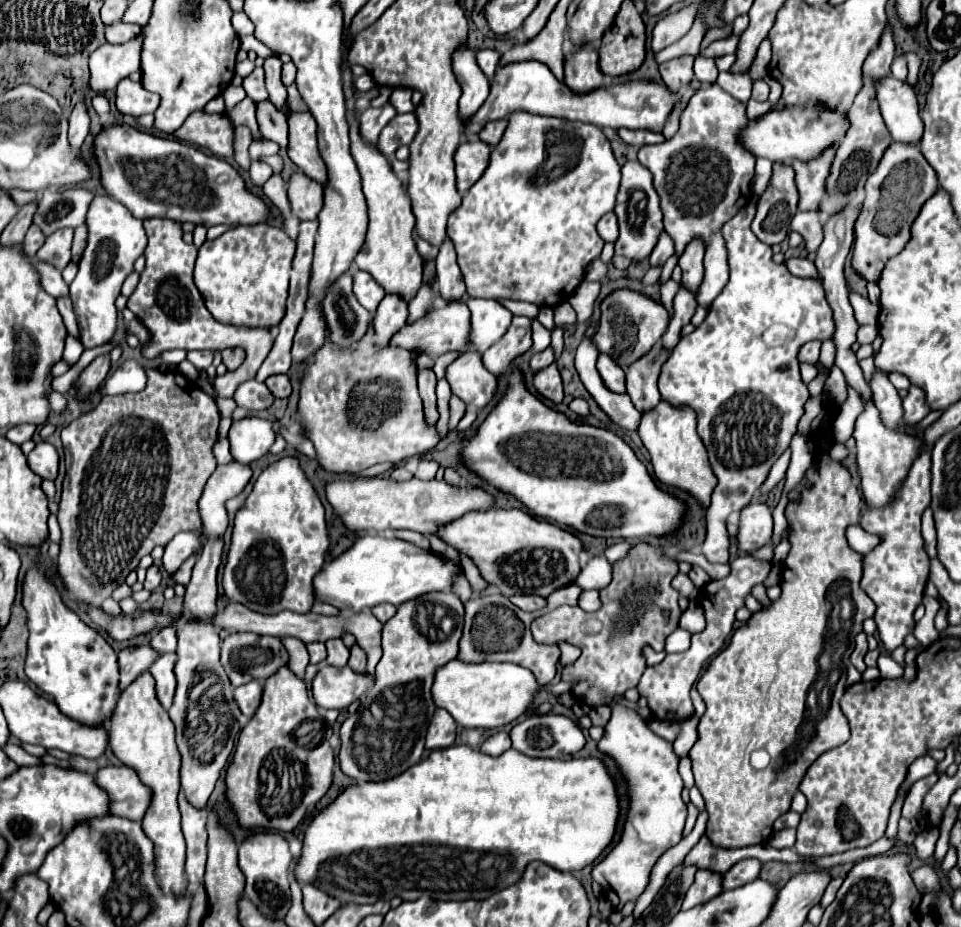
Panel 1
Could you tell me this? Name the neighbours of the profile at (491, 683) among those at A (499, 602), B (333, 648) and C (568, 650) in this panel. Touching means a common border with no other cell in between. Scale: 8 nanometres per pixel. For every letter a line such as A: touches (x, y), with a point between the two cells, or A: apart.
A: touches (503, 661)
B: apart
C: apart

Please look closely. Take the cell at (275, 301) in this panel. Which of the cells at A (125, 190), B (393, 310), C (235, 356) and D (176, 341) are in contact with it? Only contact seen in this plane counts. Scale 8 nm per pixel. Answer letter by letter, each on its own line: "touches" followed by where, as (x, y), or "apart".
A: touches (247, 224)
B: apart
C: apart
D: touches (234, 324)

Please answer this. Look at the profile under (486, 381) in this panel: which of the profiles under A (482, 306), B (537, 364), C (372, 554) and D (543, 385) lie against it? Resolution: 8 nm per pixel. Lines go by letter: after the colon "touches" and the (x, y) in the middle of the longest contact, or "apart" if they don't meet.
A: touches (474, 350)
B: apart
C: apart
D: apart

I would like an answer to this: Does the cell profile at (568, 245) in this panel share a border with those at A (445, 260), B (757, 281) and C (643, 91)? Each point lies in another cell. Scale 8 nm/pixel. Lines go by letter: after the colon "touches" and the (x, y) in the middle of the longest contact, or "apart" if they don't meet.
A: touches (458, 263)
B: apart
C: touches (556, 117)

